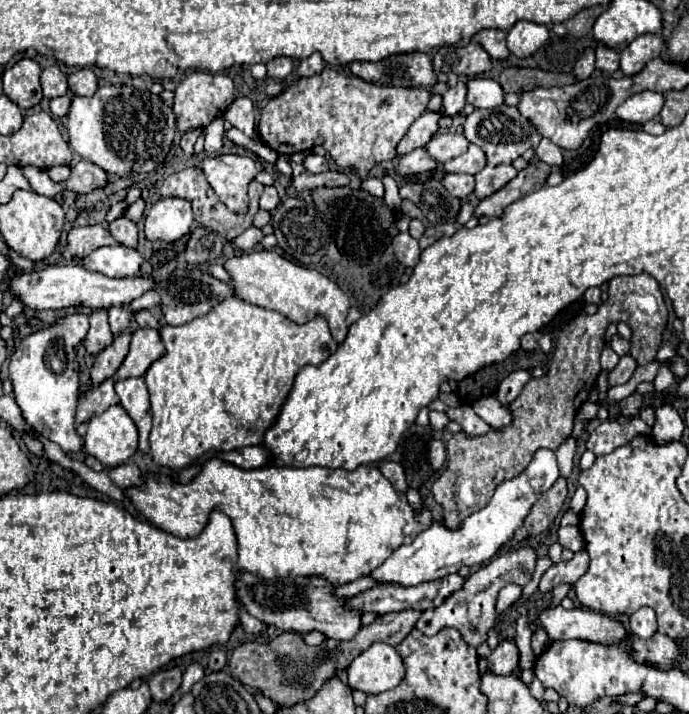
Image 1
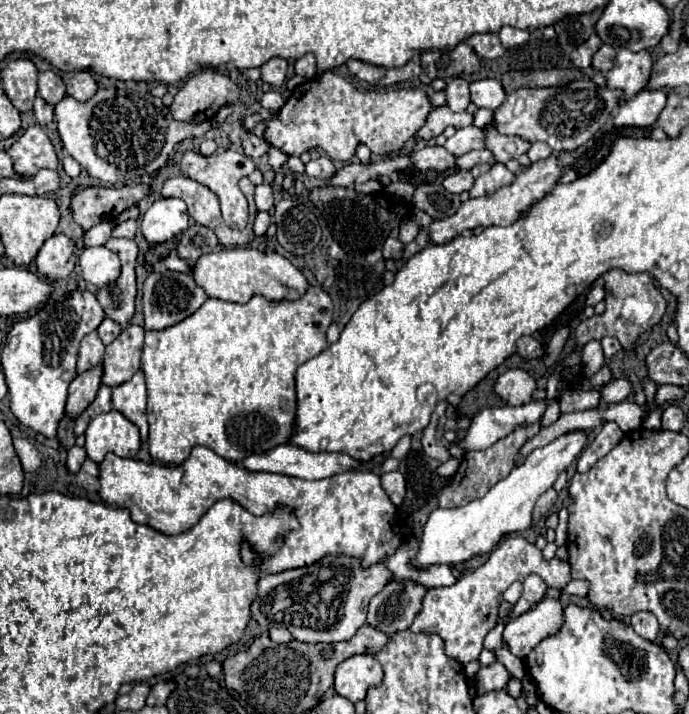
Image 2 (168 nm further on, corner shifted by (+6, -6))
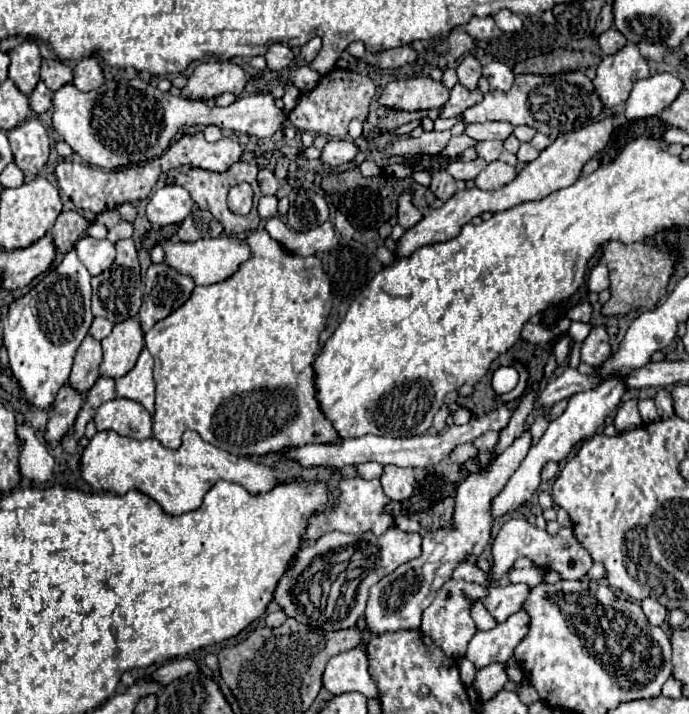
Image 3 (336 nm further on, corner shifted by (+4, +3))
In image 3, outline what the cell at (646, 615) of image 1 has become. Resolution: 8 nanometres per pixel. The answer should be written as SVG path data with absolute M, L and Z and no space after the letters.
M643 599L641 607L651 625L663 625L663 621L667 621L667 609L661 603L657 603L655 599Z

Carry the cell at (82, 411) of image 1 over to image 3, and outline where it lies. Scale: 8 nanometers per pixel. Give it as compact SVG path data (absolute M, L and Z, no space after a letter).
M99 377L97 383L89 389L89 393L85 395L85 401L81 405L81 411L75 419L73 425L73 437L79 441L85 435L85 425L95 417L95 411L99 409L101 403L115 399L115 381L113 379L105 379Z

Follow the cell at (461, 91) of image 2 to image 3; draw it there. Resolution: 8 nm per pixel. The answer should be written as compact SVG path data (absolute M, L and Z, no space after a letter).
M467 55L459 67L457 67L457 75L459 75L459 83L469 87L469 89L475 89L477 87L477 81L481 77L481 63L479 59L475 59L473 55Z

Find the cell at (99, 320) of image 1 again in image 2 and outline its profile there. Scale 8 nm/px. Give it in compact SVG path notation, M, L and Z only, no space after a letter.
M89 332L83 340L81 340L81 348L79 348L79 360L77 360L77 372L85 372L97 364L101 364L103 360L103 352L105 346L101 342L101 338L97 336L97 332Z

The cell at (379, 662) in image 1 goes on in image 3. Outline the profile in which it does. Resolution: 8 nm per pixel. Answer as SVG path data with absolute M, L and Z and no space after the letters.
M359 647L329 659L323 671L323 687L331 695L343 695L349 691L357 691L367 697L379 695L379 689L369 675L367 655Z

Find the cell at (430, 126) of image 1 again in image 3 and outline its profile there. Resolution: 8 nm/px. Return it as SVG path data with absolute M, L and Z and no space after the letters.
M455 85L451 89L451 97L443 107L441 117L459 117L467 107L479 103L483 99L483 93L479 91L479 87L475 87L475 91L467 91L467 87L463 85Z

